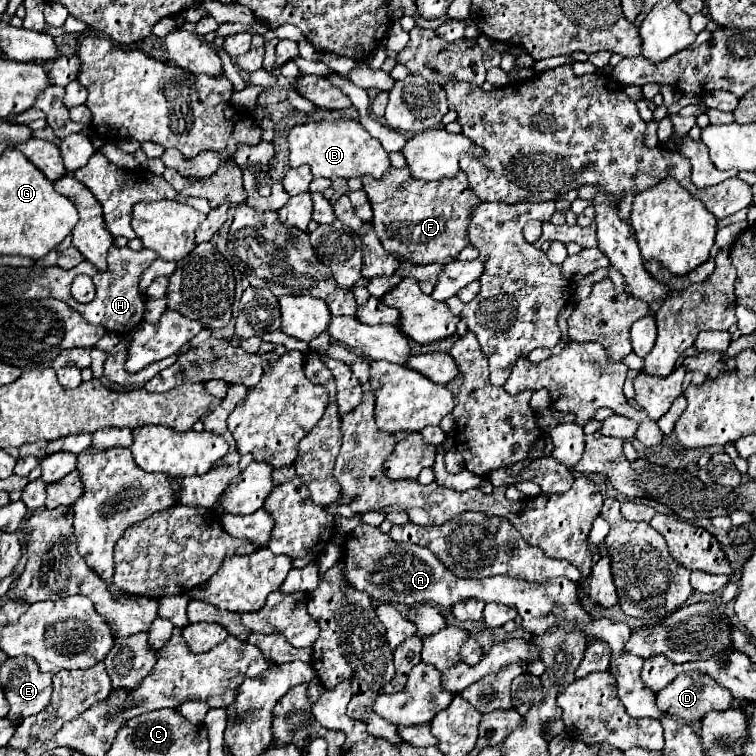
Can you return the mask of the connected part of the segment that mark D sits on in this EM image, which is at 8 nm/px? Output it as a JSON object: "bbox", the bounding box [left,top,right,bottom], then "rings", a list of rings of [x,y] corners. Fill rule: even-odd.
{"bbox":[655,670,733,722],"rings":[[[697,670],[677,676],[655,694],[657,708],[683,722],[697,722],[711,710],[727,710],[729,700],[733,700],[729,690]]]}

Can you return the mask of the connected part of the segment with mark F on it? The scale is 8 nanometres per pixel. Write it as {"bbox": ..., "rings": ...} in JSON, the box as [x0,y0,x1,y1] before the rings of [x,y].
{"bbox":[363,168,479,264],"rings":[[[389,168],[381,180],[365,176],[363,190],[369,196],[373,208],[373,226],[387,254],[413,264],[447,264],[469,244],[467,218],[469,208],[479,202],[467,190],[467,176],[455,176],[453,180],[425,182],[411,176],[409,168]]]}

